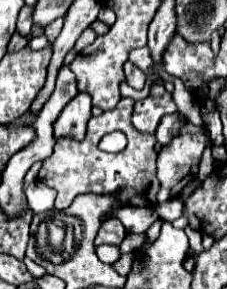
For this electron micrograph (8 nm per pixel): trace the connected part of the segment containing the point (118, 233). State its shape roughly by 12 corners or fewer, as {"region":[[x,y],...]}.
{"region":[[112,217],[102,223],[94,239],[102,244],[120,245],[126,237],[120,219]]}

